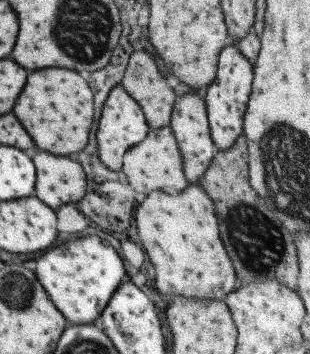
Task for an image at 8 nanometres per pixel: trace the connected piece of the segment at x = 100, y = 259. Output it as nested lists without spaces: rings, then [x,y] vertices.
[[[95,235],[67,241],[43,253],[35,265],[37,267],[33,271],[37,281],[45,287],[45,293],[57,311],[61,311],[61,315],[71,323],[91,323],[97,319],[125,275],[121,257],[109,243]]]

